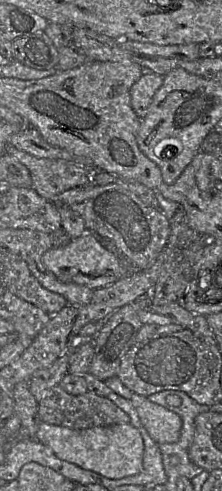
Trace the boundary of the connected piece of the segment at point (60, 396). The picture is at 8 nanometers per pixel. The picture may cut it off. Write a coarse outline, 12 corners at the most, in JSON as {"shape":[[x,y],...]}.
{"shape":[[90,391],[44,392],[42,422],[71,429],[130,423],[109,398]]}

